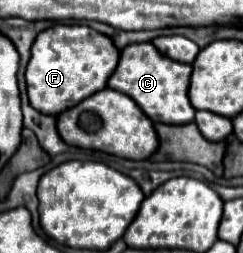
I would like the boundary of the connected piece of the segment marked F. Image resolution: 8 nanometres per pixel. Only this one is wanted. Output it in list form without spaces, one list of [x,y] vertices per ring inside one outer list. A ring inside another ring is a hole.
[[[55,25],[37,35],[37,43],[33,43],[33,55],[29,59],[25,81],[27,95],[37,111],[45,111],[45,115],[59,115],[61,111],[77,105],[85,97],[107,87],[107,79],[115,71],[119,61],[119,51],[107,35],[101,35],[87,25]],[[83,41],[83,53],[57,53],[63,43]]]

